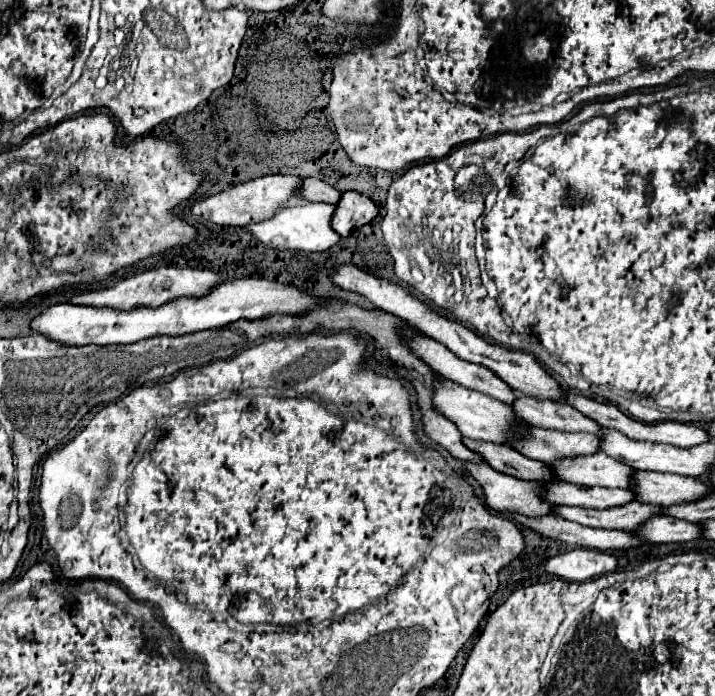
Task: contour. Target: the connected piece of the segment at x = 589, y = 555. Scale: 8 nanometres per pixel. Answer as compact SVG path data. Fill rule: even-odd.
M574 548L570 552L548 558L542 572L556 574L564 580L580 582L606 572L614 572L616 568L618 568L618 560L614 554L592 550L592 548Z

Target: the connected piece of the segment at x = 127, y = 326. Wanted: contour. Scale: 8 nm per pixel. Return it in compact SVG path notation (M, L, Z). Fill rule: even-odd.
M234 278L214 286L204 296L180 296L160 306L134 306L130 310L118 310L110 306L80 306L80 304L56 304L50 306L44 314L34 318L32 330L42 332L52 340L84 346L84 344L132 344L156 334L180 336L188 332L220 328L224 324L236 322L240 318L256 320L268 314L304 314L314 308L316 298L300 292L294 286L256 280L256 278Z

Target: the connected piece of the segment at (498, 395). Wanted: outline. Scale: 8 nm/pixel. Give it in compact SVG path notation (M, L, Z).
M404 330L404 336L412 336L410 346L412 346L414 354L416 354L418 358L426 360L436 372L444 374L444 378L448 378L448 380L452 380L452 382L468 388L468 390L474 390L474 392L492 396L492 398L496 398L496 400L500 400L500 402L504 402L504 404L510 404L510 406L514 404L514 400L516 400L516 390L510 388L502 378L498 378L490 368L486 368L486 366L482 366L482 364L478 366L478 364L474 364L474 362L466 362L466 360L458 358L454 352L450 352L450 350L448 350L444 344L440 344L438 340L424 338L424 336L416 336L412 330Z

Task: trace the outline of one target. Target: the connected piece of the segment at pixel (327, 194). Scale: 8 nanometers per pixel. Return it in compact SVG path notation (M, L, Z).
M304 178L304 190L300 192L302 198L310 200L310 202L328 202L328 204L336 204L342 196L340 190L336 190L334 186L318 180L318 178Z

